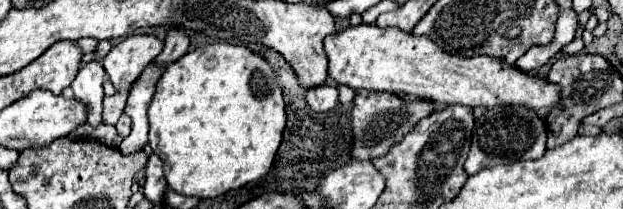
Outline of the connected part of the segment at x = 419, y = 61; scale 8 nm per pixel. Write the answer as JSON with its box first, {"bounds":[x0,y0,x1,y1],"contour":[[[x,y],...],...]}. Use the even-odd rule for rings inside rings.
{"bounds":[324,24,560,118],"contour":[[[376,24],[350,26],[342,34],[324,40],[324,52],[330,60],[330,78],[354,90],[378,90],[392,94],[414,94],[442,104],[482,106],[526,106],[540,118],[546,118],[560,102],[560,86],[546,82],[536,74],[526,74],[508,62],[490,56],[464,58],[446,54],[428,36],[414,36],[398,28],[378,28]]]}

